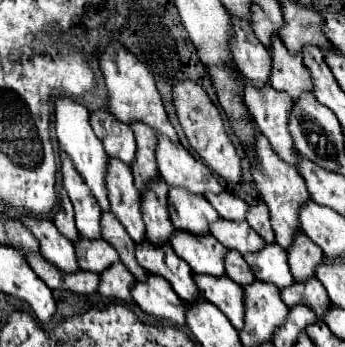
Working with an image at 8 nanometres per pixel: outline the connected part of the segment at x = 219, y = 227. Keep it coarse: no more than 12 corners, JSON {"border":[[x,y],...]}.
{"border":[[218,218],[210,232],[226,248],[256,252],[264,240],[246,222]]}

